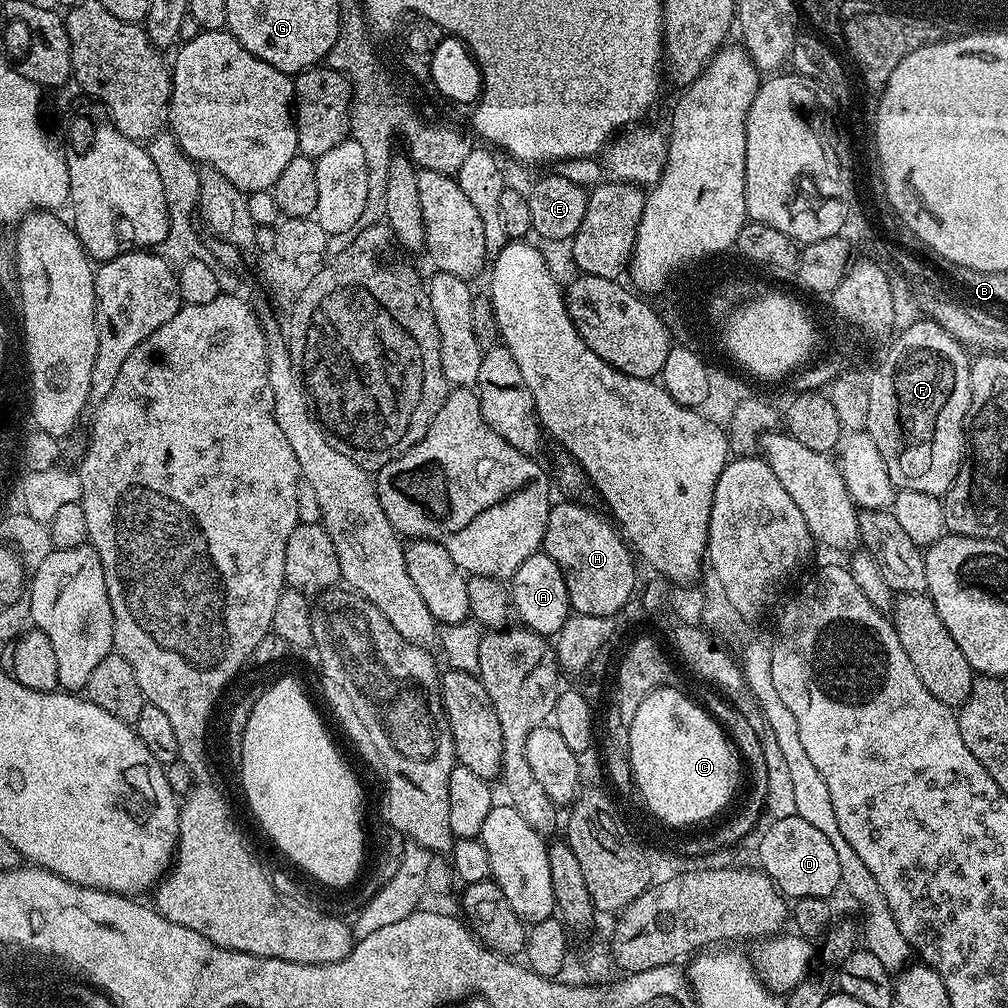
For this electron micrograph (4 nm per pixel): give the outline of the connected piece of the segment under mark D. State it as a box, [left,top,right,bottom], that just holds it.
[759,816,841,901]

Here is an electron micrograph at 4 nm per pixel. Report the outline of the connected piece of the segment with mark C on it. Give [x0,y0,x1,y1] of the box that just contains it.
[632,687,742,826]

